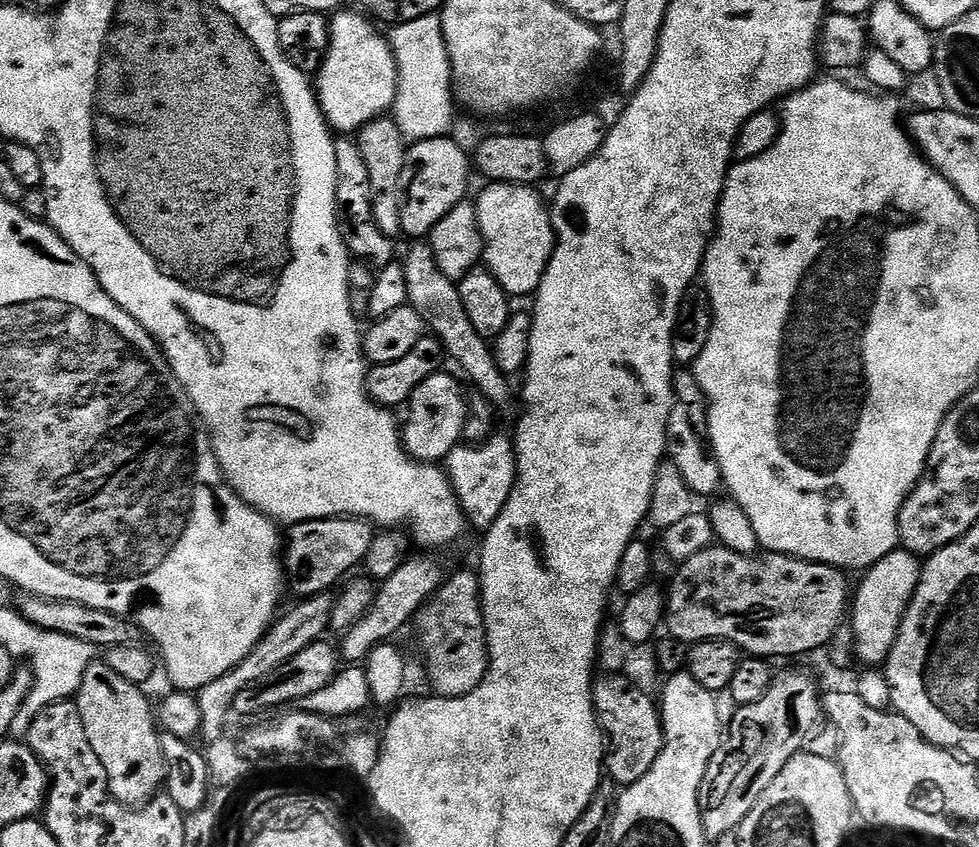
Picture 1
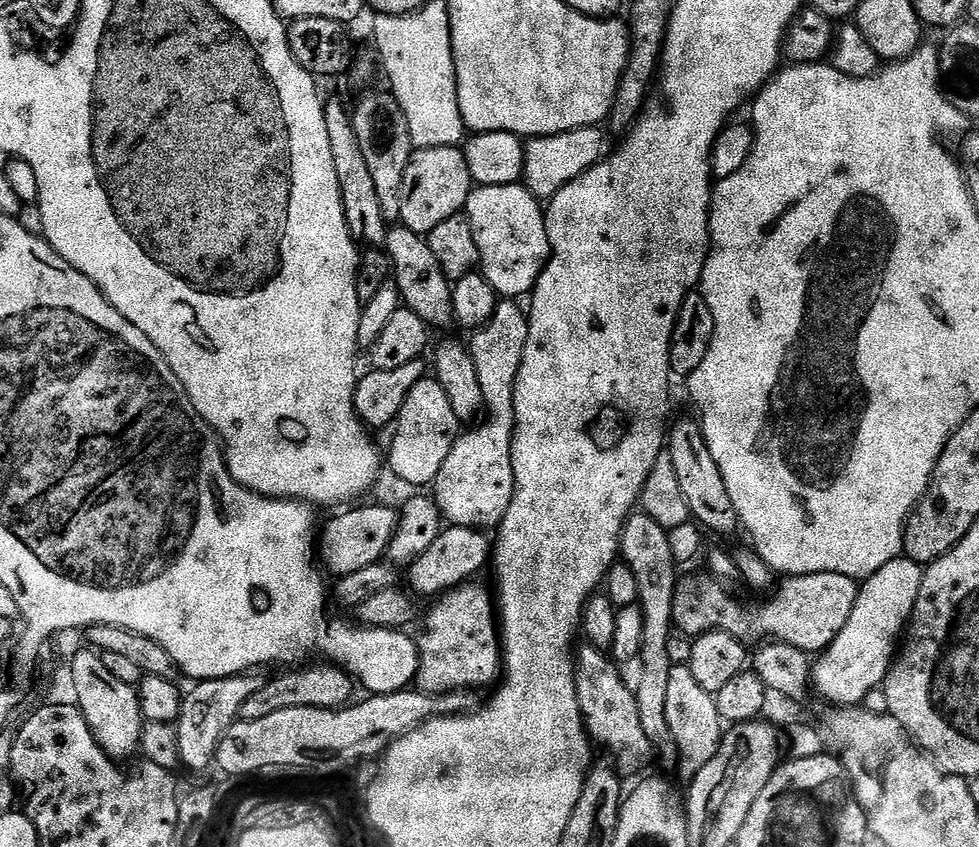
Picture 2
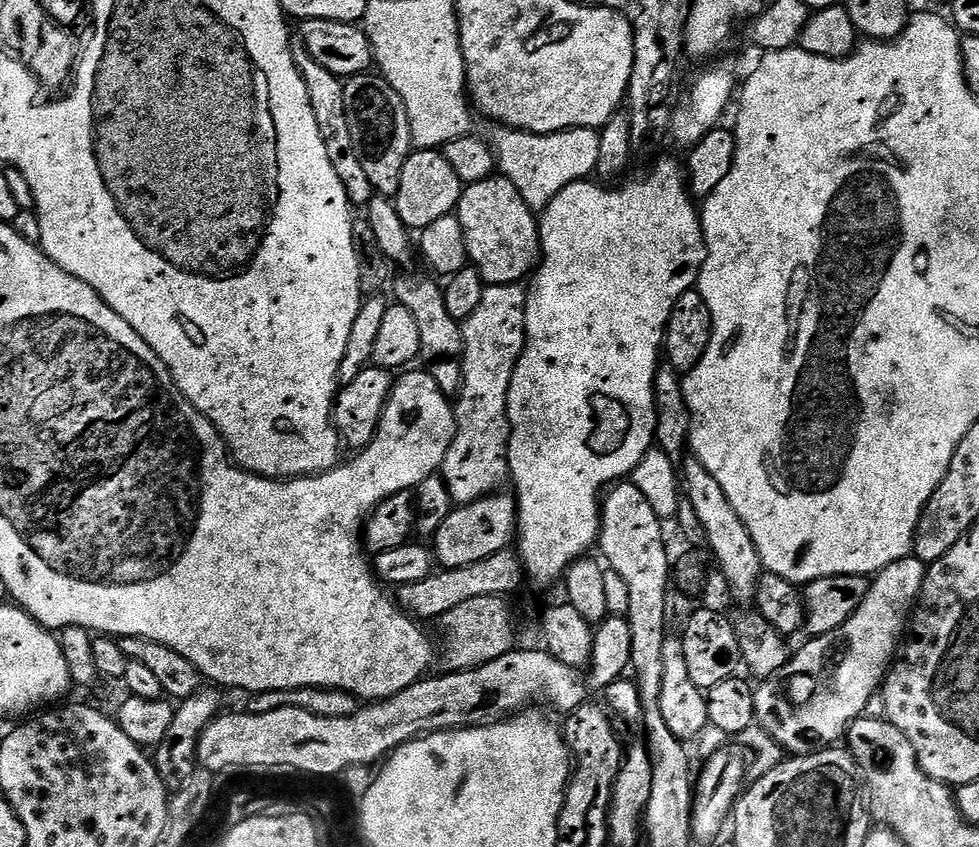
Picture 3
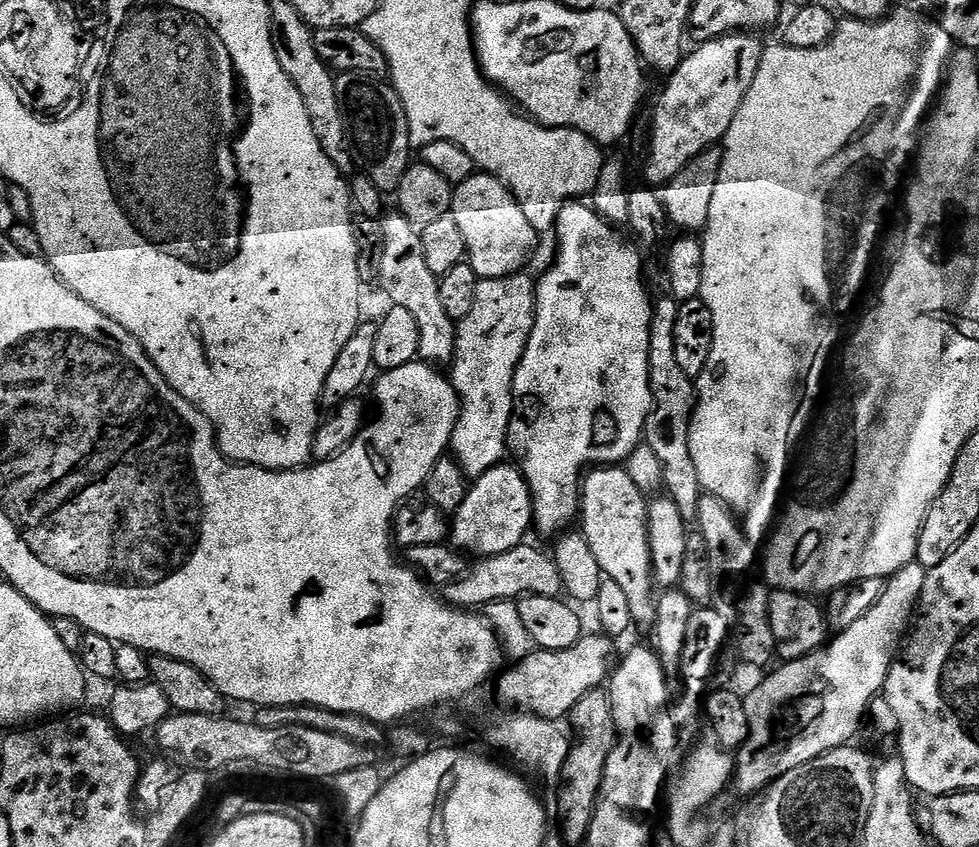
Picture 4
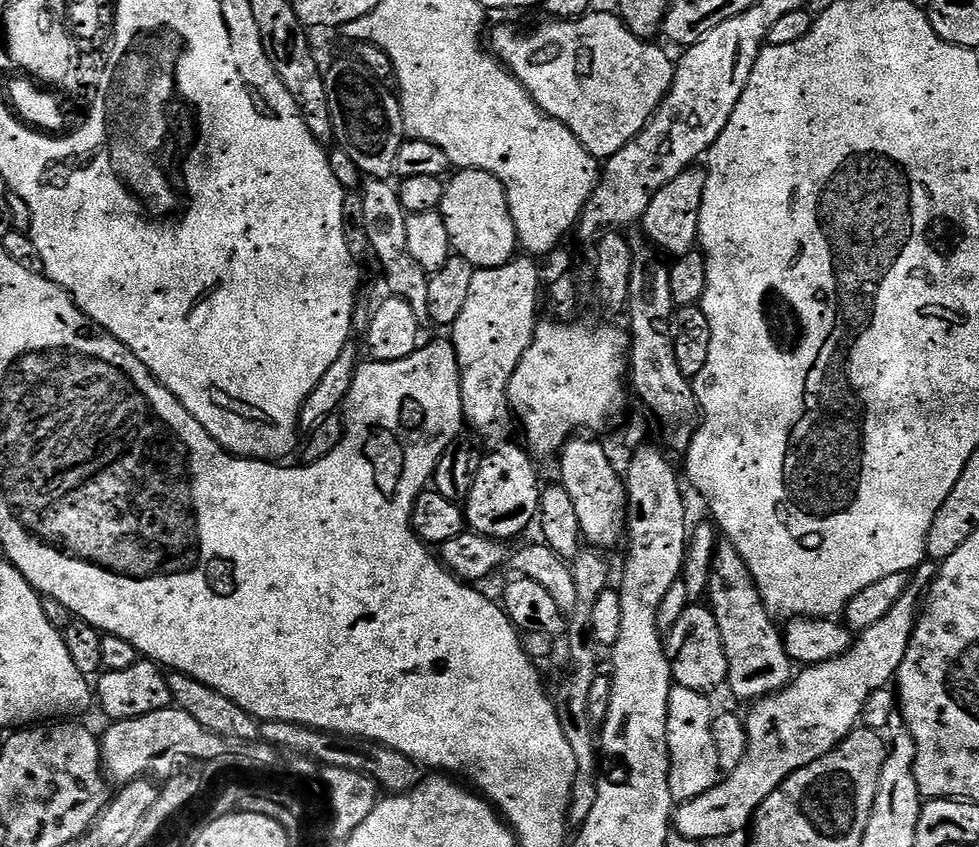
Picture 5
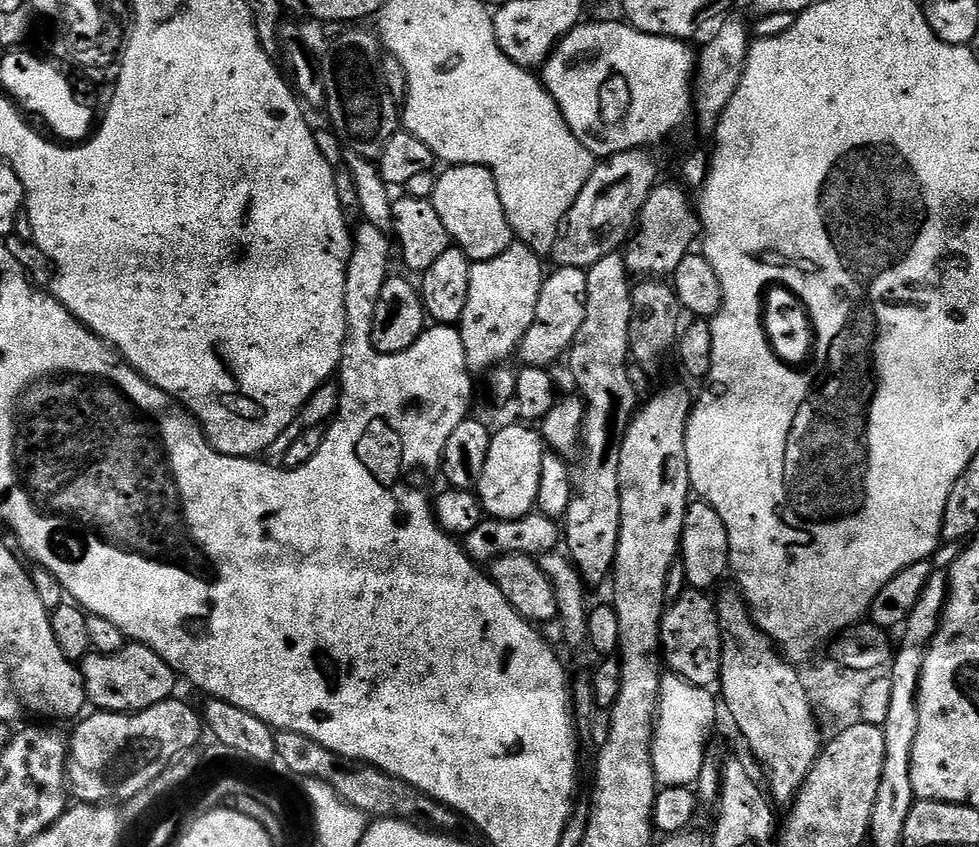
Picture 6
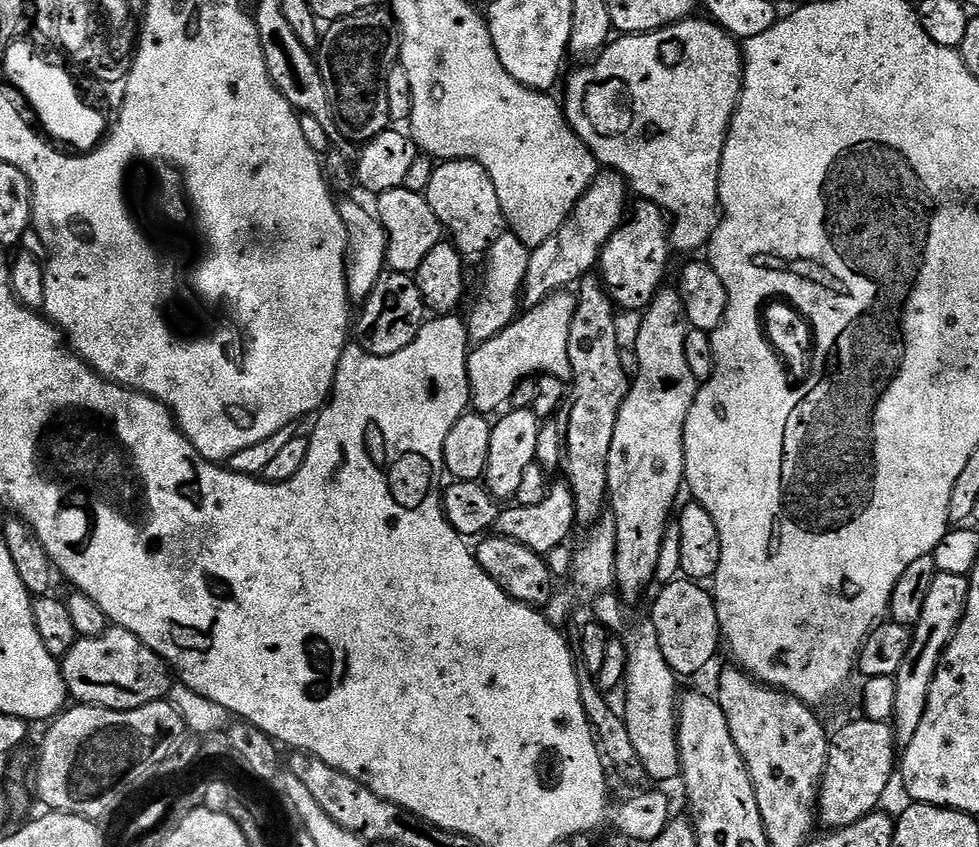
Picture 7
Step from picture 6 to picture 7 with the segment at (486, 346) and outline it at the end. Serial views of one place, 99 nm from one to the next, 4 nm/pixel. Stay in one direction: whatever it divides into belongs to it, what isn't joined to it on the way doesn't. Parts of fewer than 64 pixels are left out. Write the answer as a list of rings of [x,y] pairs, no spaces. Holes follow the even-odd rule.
[[[505,231],[496,237],[492,247],[486,253],[488,265],[484,268],[484,289],[472,308],[472,313],[466,316],[469,341],[477,345],[494,338],[512,324],[518,316],[516,307],[521,307],[522,293],[526,270],[530,270],[532,253],[513,232]]]

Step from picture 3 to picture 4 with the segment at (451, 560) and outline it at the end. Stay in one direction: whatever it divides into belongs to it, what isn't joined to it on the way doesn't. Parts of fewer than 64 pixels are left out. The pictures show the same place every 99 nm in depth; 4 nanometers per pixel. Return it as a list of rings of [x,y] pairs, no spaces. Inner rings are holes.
[[[501,462],[471,481],[462,506],[451,517],[450,540],[461,552],[476,558],[506,554],[506,550],[525,543],[524,535],[533,524],[532,495],[524,475],[515,463]]]

